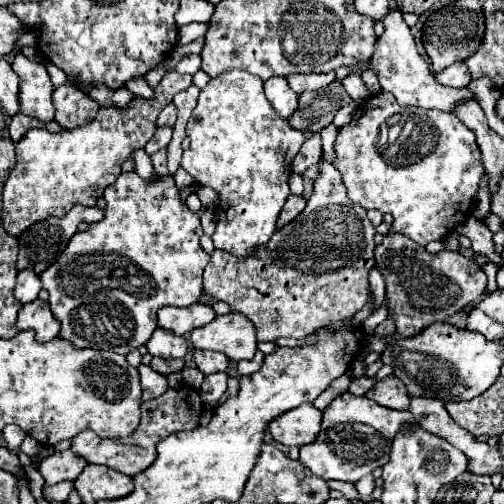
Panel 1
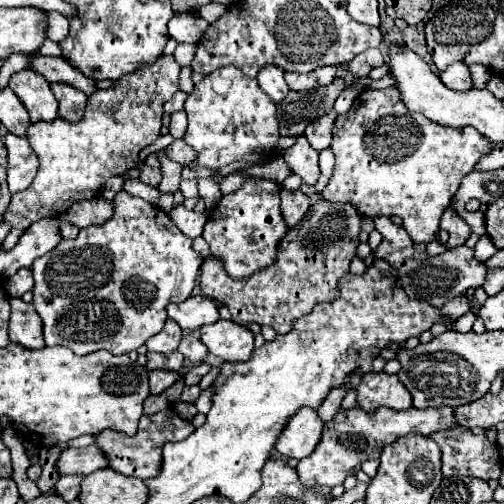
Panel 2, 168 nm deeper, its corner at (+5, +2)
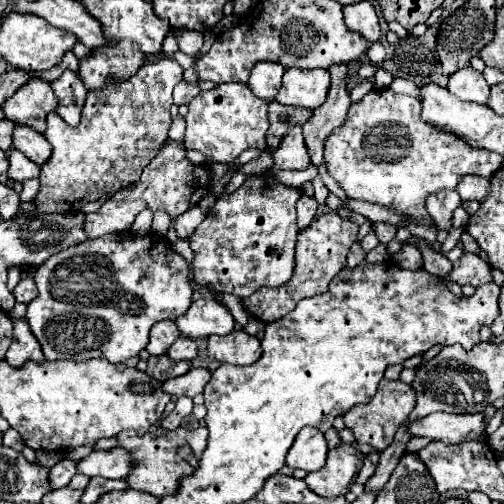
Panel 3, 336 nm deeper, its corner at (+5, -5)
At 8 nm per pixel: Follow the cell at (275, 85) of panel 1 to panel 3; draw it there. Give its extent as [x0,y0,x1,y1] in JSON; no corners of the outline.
[248,62,284,100]

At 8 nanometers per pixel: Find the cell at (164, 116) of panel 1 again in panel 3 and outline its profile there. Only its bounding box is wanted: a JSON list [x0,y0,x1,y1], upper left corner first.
[174,82,198,106]

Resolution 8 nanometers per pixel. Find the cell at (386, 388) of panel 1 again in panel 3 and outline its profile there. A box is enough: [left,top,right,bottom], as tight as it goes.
[344,380,416,450]

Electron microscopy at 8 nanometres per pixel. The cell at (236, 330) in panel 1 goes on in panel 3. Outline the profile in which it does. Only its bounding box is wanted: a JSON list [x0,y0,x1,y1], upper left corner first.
[206,330,260,366]

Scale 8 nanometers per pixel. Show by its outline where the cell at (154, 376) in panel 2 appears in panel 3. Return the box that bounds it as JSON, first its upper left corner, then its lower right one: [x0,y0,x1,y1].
[162,368,210,398]

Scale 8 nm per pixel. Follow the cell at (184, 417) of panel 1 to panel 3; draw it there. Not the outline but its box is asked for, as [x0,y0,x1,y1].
[118,426,208,496]

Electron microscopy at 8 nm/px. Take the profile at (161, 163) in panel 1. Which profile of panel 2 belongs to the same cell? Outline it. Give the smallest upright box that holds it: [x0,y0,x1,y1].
[166,141,196,167]

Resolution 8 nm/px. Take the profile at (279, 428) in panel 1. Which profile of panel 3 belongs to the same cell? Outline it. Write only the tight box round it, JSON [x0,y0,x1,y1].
[286,426,328,472]

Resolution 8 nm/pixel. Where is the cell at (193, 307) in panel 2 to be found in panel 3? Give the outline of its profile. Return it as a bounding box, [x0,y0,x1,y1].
[176,298,234,338]

